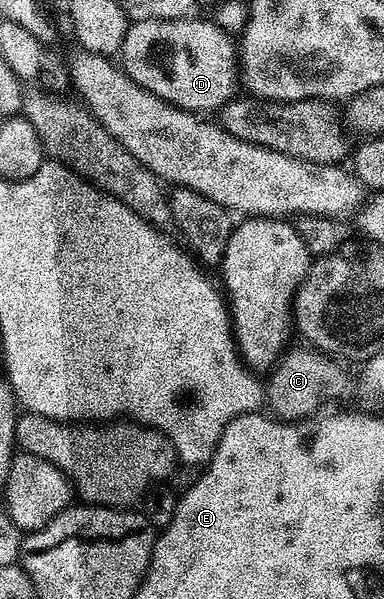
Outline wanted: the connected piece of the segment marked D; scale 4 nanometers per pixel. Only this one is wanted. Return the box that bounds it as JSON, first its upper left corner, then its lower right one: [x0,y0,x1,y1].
[121,16,241,112]

